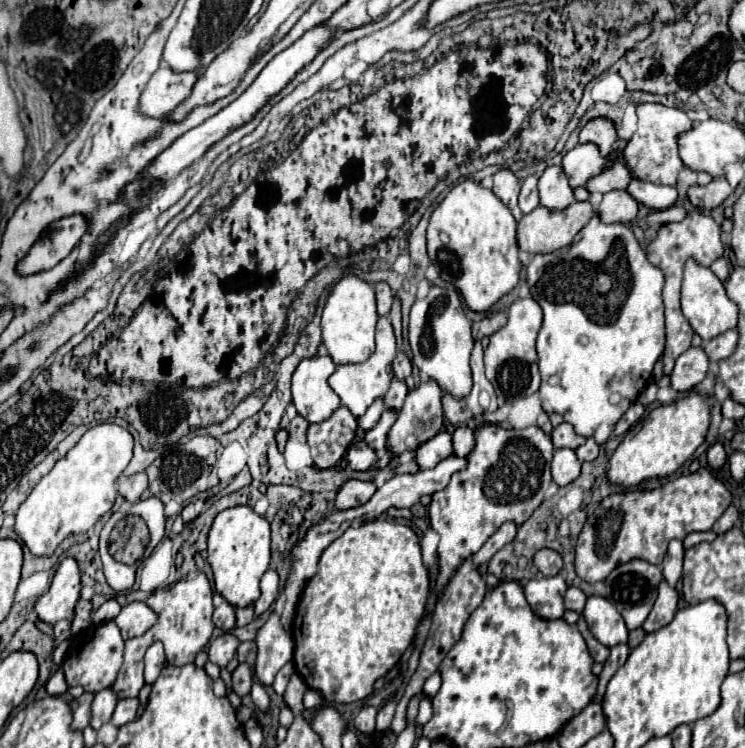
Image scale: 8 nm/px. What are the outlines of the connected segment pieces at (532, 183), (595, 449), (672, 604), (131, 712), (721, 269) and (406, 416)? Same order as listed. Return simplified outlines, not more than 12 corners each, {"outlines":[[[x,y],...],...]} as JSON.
{"outlines":[[[537,176],[525,178],[519,208],[529,214],[539,206]],[[587,438],[583,446],[579,446],[577,458],[581,462],[595,460],[599,454],[599,446],[593,438]],[[663,580],[643,630],[657,632],[677,612],[679,594]],[[119,700],[111,724],[123,726],[135,720],[139,700]],[[727,258],[711,264],[713,272],[721,282],[729,278]],[[423,380],[407,394],[385,450],[415,452],[441,432],[441,388]]]}

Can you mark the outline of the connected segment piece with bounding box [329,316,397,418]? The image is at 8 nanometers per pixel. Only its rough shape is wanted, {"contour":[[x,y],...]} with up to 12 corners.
{"contour":[[387,316],[363,364],[337,366],[329,378],[355,418],[383,398],[397,354]]}

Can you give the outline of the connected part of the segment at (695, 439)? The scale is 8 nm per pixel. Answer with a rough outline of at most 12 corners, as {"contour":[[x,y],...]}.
{"contour":[[691,392],[625,434],[607,480],[637,488],[703,444],[711,412]]}

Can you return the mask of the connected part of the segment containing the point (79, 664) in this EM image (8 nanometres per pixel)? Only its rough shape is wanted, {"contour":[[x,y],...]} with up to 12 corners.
{"contour":[[113,620],[97,624],[63,662],[69,686],[101,692],[123,664]]}

